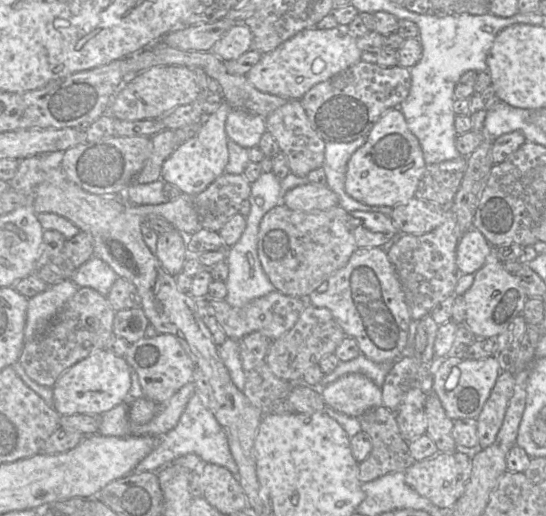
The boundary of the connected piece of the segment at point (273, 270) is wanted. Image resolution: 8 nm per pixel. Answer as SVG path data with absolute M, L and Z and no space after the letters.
M284 198L282 204L272 208L269 212L267 212L264 215L260 222L258 232L258 244L257 244L258 257L265 274L267 275L272 285L275 287L276 291L284 295L307 300L308 296L313 291L318 289L333 273L343 268L347 264L351 255L358 249L354 236L351 230L348 228L348 215L350 215L349 212L347 212L340 206L334 206L330 209L323 211L311 211L311 212L294 211L285 206Z

